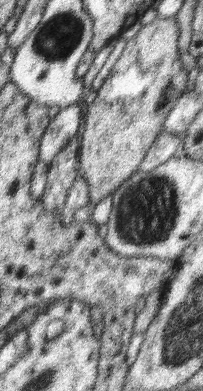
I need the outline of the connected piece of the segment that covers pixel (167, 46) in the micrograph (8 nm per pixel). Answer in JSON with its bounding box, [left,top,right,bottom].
[79,18,187,218]

